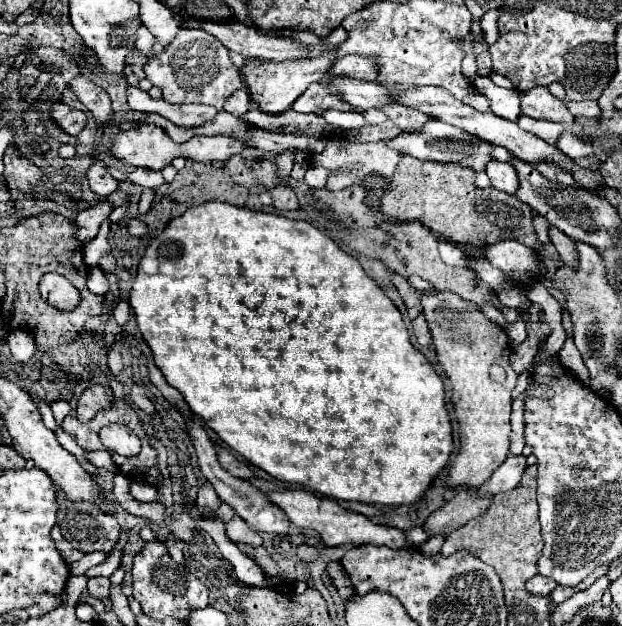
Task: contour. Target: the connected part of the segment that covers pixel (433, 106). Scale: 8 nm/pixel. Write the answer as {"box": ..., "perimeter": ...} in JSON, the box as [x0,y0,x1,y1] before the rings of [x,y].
{"box":[387,87,603,195],"perimeter":[[[387,87],[387,89],[393,93],[393,97],[395,97],[397,101],[401,101],[401,105],[419,109],[419,111],[431,115],[433,119],[439,119],[439,121],[443,121],[443,123],[461,127],[463,131],[467,131],[467,133],[471,133],[471,135],[475,135],[475,137],[479,137],[479,139],[485,139],[485,141],[495,143],[495,145],[501,145],[501,147],[505,147],[511,155],[515,155],[515,157],[519,157],[519,159],[523,159],[523,161],[527,161],[527,163],[555,161],[555,163],[559,163],[561,167],[565,167],[567,171],[571,171],[573,177],[575,177],[575,181],[577,181],[583,189],[591,189],[591,191],[597,191],[597,193],[603,195],[603,189],[597,185],[595,175],[593,175],[591,169],[579,169],[567,155],[559,153],[557,147],[545,143],[543,139],[535,137],[533,133],[523,131],[523,129],[521,129],[517,123],[513,123],[513,121],[501,119],[501,117],[497,117],[495,113],[481,113],[481,111],[475,111],[475,109],[471,109],[469,105],[457,101],[449,91],[445,91],[445,89],[441,89],[441,87],[421,87],[421,89],[415,89],[415,91],[399,91],[399,89],[395,89],[395,87]]]}

